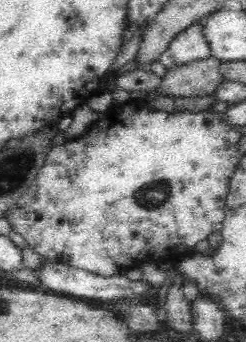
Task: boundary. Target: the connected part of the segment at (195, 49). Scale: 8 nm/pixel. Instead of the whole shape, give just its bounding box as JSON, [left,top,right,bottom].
[158,19,211,68]

